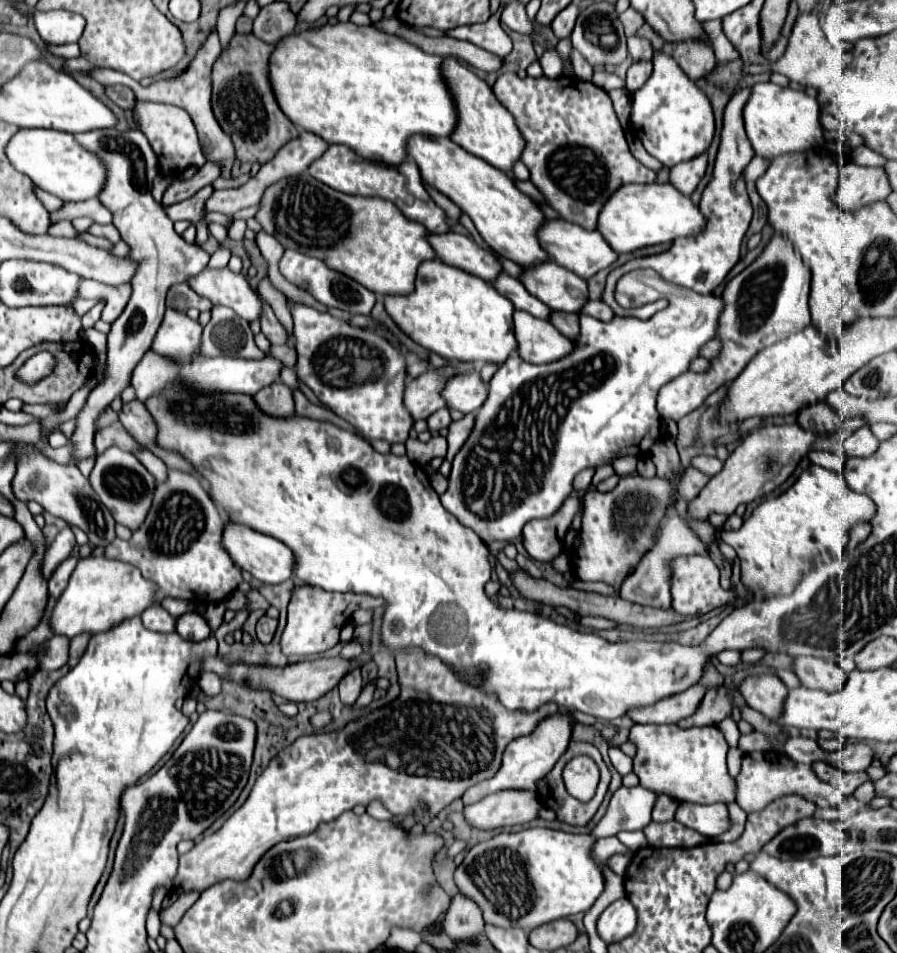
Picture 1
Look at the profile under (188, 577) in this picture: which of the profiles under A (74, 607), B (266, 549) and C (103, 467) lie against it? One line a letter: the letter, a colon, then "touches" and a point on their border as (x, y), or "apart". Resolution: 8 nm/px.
A: touches (137, 570)
B: touches (226, 551)
C: touches (148, 510)

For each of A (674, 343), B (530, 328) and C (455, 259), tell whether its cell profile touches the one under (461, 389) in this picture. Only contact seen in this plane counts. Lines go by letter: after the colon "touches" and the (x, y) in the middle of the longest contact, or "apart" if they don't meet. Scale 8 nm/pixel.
A: touches (484, 400)
B: apart
C: apart

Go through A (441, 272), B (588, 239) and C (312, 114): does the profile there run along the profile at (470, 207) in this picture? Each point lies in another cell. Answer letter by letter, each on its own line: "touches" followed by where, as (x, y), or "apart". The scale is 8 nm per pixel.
A: apart
B: touches (539, 243)
C: touches (424, 135)

